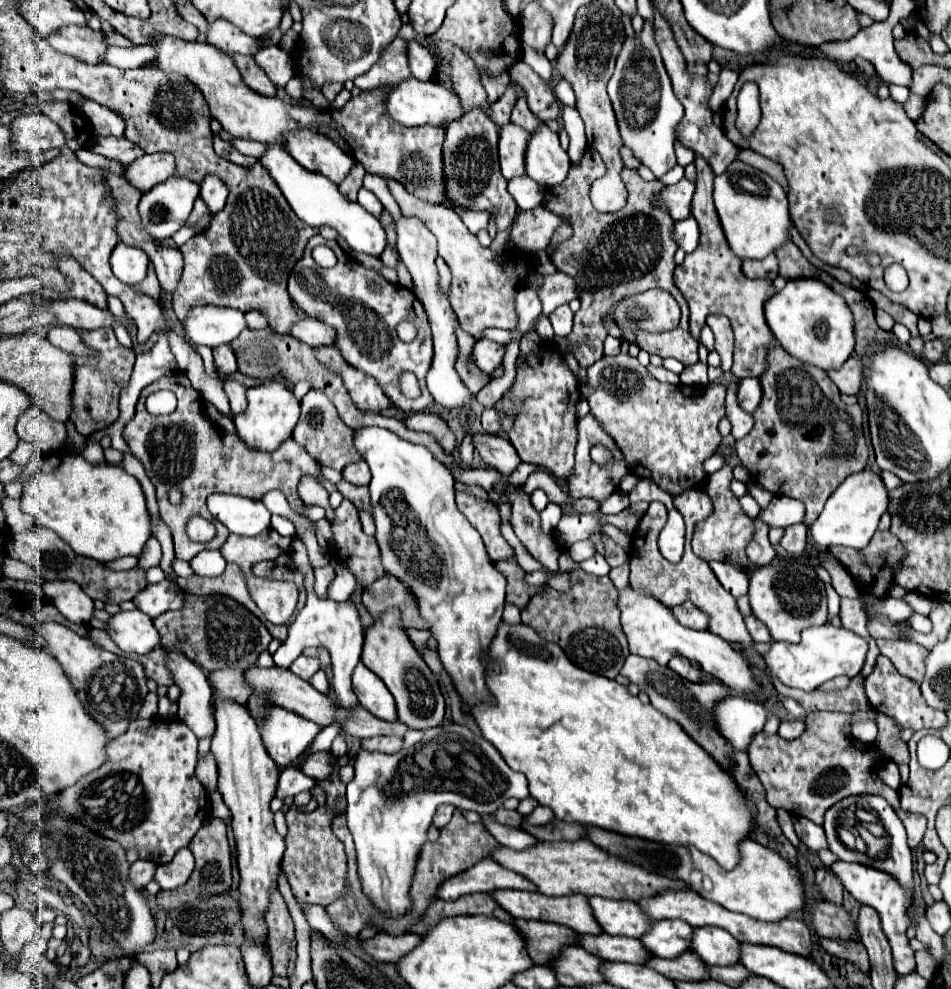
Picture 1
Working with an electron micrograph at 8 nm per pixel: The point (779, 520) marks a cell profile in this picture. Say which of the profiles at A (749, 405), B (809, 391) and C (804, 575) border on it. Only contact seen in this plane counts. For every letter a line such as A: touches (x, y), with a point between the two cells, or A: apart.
A: apart
B: touches (797, 499)
C: apart

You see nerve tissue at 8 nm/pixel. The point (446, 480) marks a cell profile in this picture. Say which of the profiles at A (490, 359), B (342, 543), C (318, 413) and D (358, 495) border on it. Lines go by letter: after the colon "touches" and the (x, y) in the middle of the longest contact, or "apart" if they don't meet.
A: apart
B: touches (380, 555)
C: touches (355, 446)
D: touches (369, 498)

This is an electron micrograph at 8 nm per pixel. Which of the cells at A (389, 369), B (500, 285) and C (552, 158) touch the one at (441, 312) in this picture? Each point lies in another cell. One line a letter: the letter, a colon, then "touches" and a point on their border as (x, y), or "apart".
A: touches (432, 344)
B: touches (426, 228)
C: apart

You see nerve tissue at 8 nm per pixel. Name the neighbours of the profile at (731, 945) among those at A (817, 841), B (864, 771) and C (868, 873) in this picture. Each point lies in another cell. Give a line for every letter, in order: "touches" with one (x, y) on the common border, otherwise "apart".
A: apart
B: apart
C: apart

